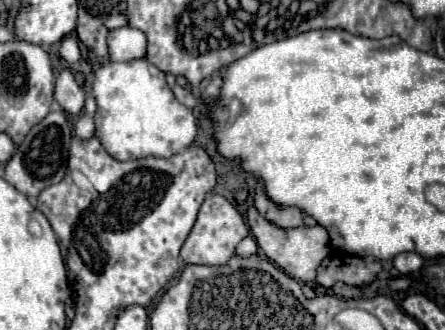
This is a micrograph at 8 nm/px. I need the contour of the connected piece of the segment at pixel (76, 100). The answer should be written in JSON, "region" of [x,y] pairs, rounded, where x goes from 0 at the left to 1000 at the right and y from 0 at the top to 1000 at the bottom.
{"region":[[[144,206],[130,236],[126,236],[126,267],[121,267],[121,303],[130,309],[130,321],[153,339],[153,345],[180,345],[189,327],[189,303],[193,285],[189,273],[171,255],[162,218],[153,206]]]}

